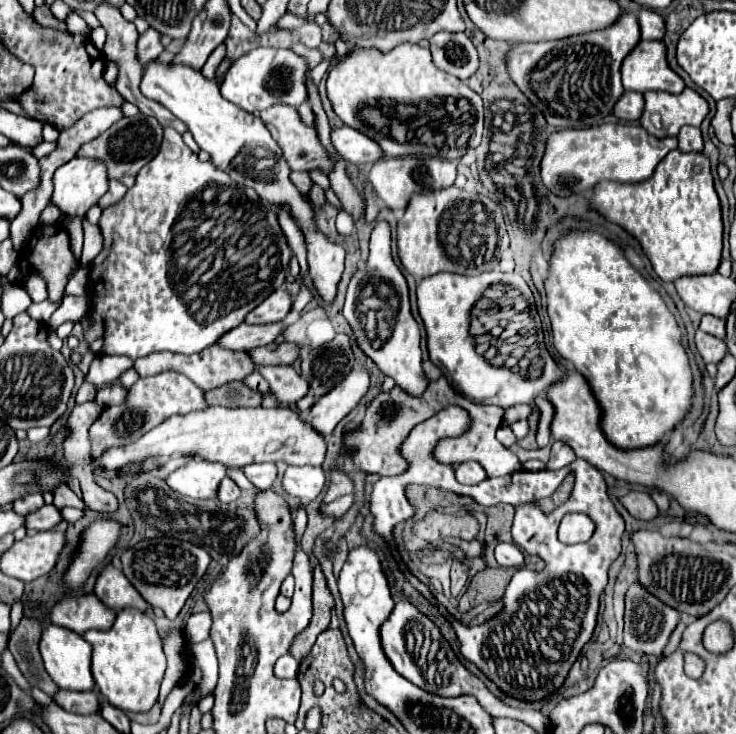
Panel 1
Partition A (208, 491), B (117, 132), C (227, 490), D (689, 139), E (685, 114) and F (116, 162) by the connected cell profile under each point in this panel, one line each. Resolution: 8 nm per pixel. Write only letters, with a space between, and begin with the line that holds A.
A
B F
C
D
E

